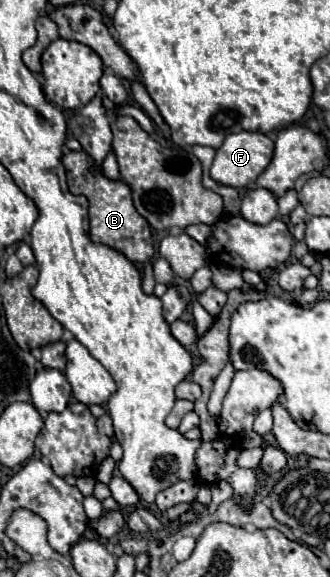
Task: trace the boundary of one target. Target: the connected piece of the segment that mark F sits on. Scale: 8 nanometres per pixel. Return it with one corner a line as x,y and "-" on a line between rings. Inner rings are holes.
242,131
238,134
230,134
224,144
216,150
216,158
210,168
212,180
224,186
232,188
246,188
250,182
254,182
264,168
270,164
274,152
274,142
266,134
256,134
256,132

